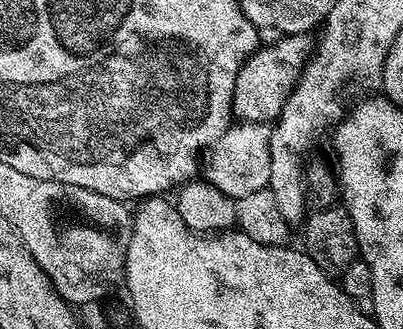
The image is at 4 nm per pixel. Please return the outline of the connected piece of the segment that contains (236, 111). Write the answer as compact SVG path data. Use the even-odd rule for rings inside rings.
M309 33L282 35L277 43L258 47L245 60L235 79L233 117L238 122L276 122L283 111L283 103L287 103L287 99L293 93L293 85L309 62L309 54L314 48L315 41Z

